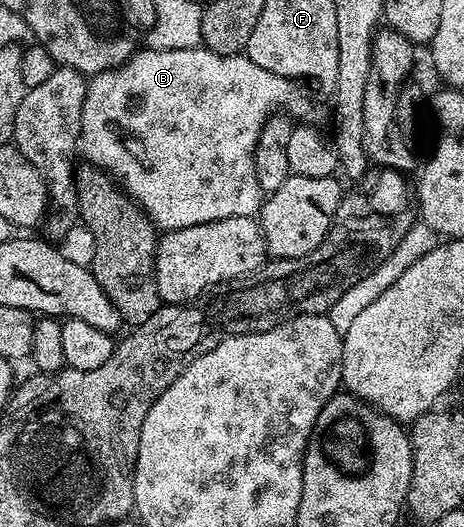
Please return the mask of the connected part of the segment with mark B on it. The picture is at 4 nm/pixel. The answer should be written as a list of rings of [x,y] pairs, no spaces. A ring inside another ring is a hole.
[[[198,45],[193,48],[169,49],[168,51],[139,49],[123,64],[122,67],[114,67],[112,71],[102,71],[87,83],[87,95],[84,98],[84,109],[81,113],[80,135],[78,142],[78,154],[84,155],[90,166],[106,171],[112,179],[116,180],[120,187],[139,204],[139,208],[151,218],[152,223],[160,232],[166,233],[185,229],[189,225],[201,225],[212,223],[225,217],[241,217],[245,213],[243,207],[243,191],[251,199],[258,200],[261,192],[255,186],[255,166],[253,155],[257,145],[257,137],[261,137],[261,129],[265,121],[271,115],[286,113],[292,117],[307,121],[311,115],[311,99],[302,91],[300,84],[294,79],[285,79],[277,73],[269,73],[269,69],[261,69],[246,54],[218,55]]]

